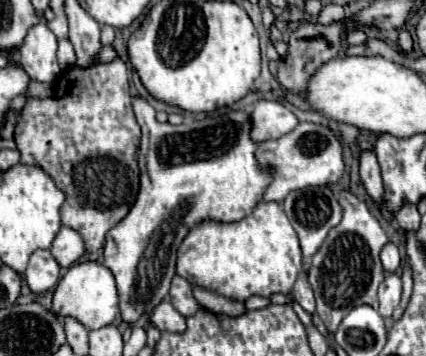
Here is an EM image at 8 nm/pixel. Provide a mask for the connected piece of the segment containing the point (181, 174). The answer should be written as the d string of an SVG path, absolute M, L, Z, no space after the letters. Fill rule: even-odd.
M134 99L132 101L134 105L134 113L136 113L136 119L138 119L138 125L142 127L142 145L140 145L140 157L138 157L138 163L140 163L140 191L138 191L138 197L136 197L136 203L132 205L132 209L128 211L128 215L116 225L112 227L108 233L106 233L106 243L104 243L104 261L102 265L108 267L116 279L116 287L118 287L118 295L120 295L120 317L124 323L132 325L136 323L142 315L148 315L154 311L154 307L158 303L164 301L164 297L168 295L168 289L170 289L170 283L172 283L172 277L176 275L176 251L182 243L182 239L192 231L194 225L202 223L202 221L216 221L216 223L234 223L234 221L240 221L242 217L246 217L254 207L256 203L260 201L268 181L272 179L268 171L260 169L254 161L254 149L256 149L256 143L250 139L250 119L248 115L244 113L238 113L238 111L230 111L230 113L224 113L222 115L210 115L202 121L194 121L192 125L170 125L170 123L158 123L156 121L156 111L154 107L150 107L144 99Z

